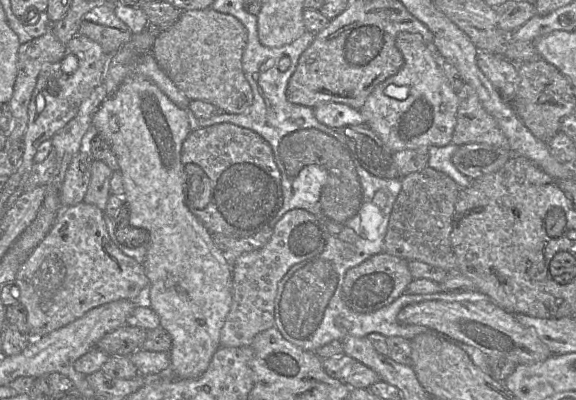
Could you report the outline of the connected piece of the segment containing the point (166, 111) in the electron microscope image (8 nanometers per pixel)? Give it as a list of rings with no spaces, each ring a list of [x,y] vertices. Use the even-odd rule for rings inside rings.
[[[131,75],[119,86],[116,92],[109,95],[94,113],[92,127],[98,136],[104,138],[111,146],[117,162],[119,171],[123,177],[124,197],[123,201],[129,210],[129,223],[136,228],[144,228],[149,232],[147,254],[143,266],[149,280],[148,285],[143,289],[143,304],[149,306],[160,319],[160,327],[171,337],[172,347],[169,351],[171,370],[175,379],[197,379],[207,370],[213,355],[220,347],[220,333],[224,326],[226,317],[230,311],[233,293],[233,263],[230,258],[213,241],[213,235],[204,227],[200,220],[190,211],[186,204],[186,173],[185,166],[181,162],[181,149],[183,142],[191,133],[191,122],[193,117],[190,111],[177,107],[154,83],[144,79],[143,76]]]

